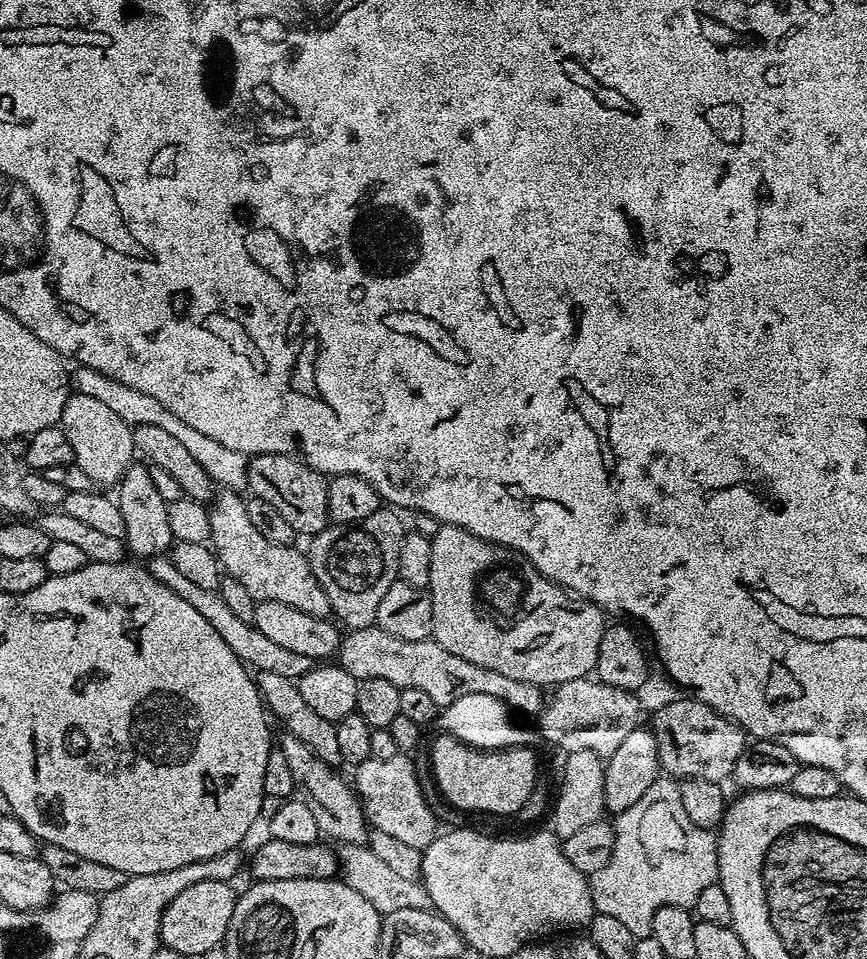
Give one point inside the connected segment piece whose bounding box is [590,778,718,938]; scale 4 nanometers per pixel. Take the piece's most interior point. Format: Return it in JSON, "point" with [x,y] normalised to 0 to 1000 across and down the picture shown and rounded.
{"point":[761,895]}

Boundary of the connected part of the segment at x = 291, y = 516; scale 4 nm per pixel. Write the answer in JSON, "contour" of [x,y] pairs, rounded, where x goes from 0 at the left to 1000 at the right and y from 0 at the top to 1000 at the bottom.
{"contour":[[[302,473],[293,475],[286,482],[285,512],[291,517],[311,523],[330,544],[341,554],[343,560],[359,561],[377,551],[378,541],[378,502],[379,497],[359,488],[344,475],[330,473]]]}

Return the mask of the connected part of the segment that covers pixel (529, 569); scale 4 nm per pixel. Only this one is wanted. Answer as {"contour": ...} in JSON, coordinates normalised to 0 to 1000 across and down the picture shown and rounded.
{"contour":[[[507,546],[504,556],[497,561],[496,574],[496,607],[493,615],[498,625],[498,661],[497,666],[510,674],[510,678],[519,678],[519,682],[528,682],[528,686],[537,686],[537,690],[547,690],[547,694],[561,694],[561,699],[574,699],[574,703],[584,703],[584,707],[597,707],[597,711],[611,711],[624,715],[645,715],[653,711],[672,709],[686,698],[690,690],[690,674],[694,669],[694,661],[699,654],[698,635],[691,634],[684,626],[666,621],[663,617],[648,612],[647,609],[631,605],[629,601],[607,583],[601,576],[594,576],[578,567],[567,567],[563,563],[542,557],[537,552],[522,546]]]}

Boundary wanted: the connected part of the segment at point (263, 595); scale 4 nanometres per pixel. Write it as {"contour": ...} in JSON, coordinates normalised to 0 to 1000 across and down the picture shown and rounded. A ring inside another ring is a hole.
{"contour":[[[254,511],[248,514],[242,526],[242,553],[245,562],[242,570],[249,577],[255,593],[262,600],[275,603],[284,615],[296,627],[310,626],[325,628],[330,632],[339,632],[353,640],[378,642],[381,635],[378,625],[367,607],[362,603],[360,592],[355,588],[355,581],[341,569],[317,567],[311,565],[288,544],[286,527],[283,518],[275,513]]]}

